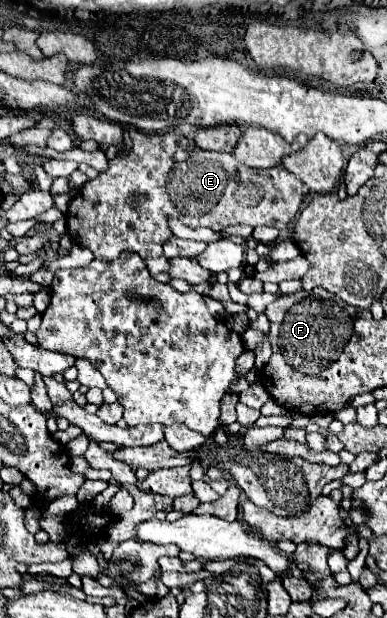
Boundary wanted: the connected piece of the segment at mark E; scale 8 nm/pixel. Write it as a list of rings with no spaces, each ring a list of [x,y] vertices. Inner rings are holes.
[[[139,129],[129,131],[133,149],[127,157],[115,157],[109,161],[109,169],[95,179],[87,181],[83,189],[73,197],[67,209],[67,229],[69,237],[81,245],[91,249],[91,253],[99,259],[113,261],[121,251],[135,251],[143,257],[149,271],[153,275],[169,271],[169,259],[163,255],[163,243],[173,237],[167,217],[181,219],[187,227],[209,227],[213,231],[225,231],[229,225],[263,225],[277,227],[279,231],[289,229],[293,223],[301,201],[305,197],[303,183],[293,177],[283,167],[273,167],[269,171],[255,171],[239,163],[229,153],[201,151],[195,143],[191,143],[185,135],[175,131],[169,133],[141,133]],[[131,193],[143,193],[147,199],[139,207],[129,205]]]

